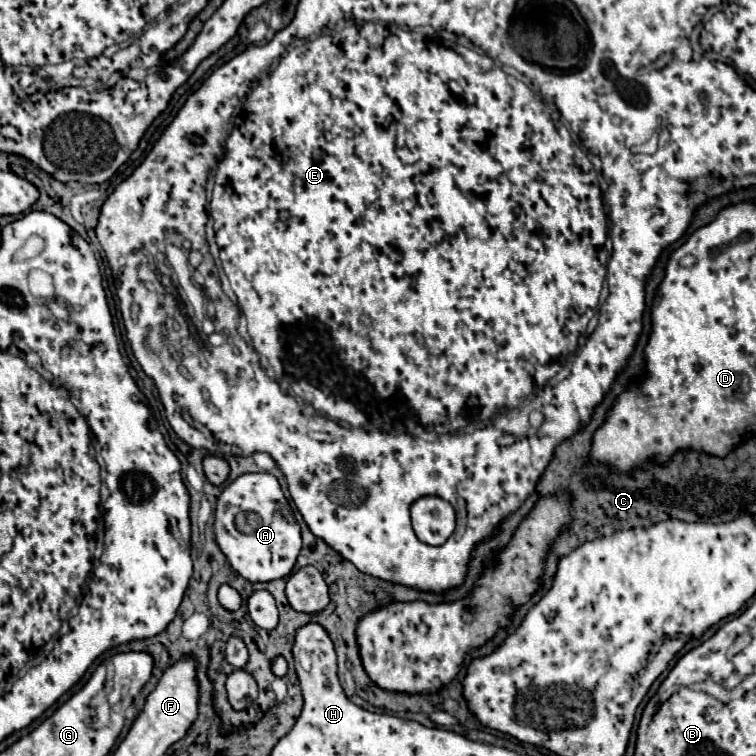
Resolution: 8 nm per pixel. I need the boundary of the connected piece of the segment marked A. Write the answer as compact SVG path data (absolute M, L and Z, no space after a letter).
M244 473L222 491L216 507L214 535L232 569L252 583L286 577L302 548L300 525L278 479L270 473Z

